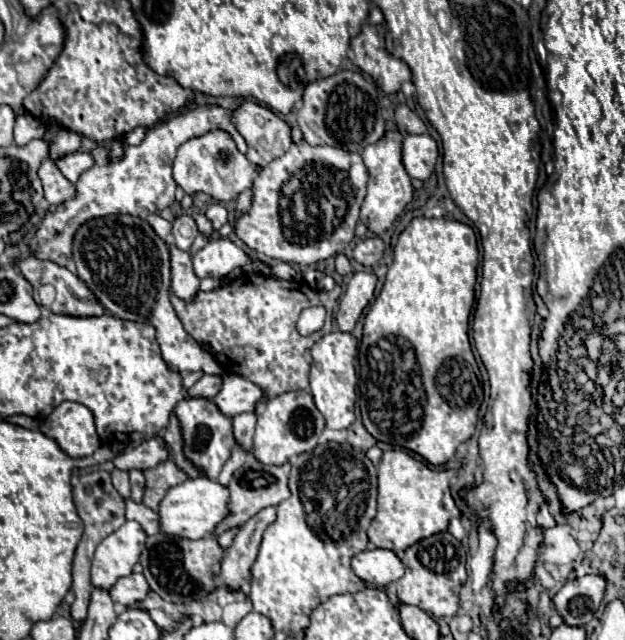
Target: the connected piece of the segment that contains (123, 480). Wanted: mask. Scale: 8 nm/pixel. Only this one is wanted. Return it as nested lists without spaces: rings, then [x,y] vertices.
[[[117,468],[111,472],[111,480],[113,480],[113,486],[115,490],[123,496],[123,498],[129,498],[131,496],[131,490],[129,490],[129,476],[127,474],[121,474]]]

